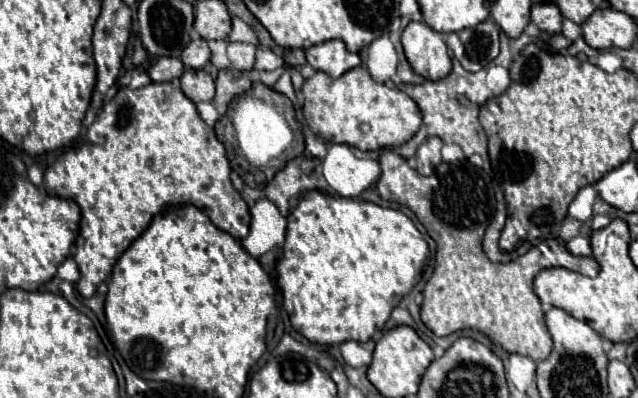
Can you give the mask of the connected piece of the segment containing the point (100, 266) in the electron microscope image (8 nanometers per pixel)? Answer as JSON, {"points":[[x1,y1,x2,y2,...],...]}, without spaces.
{"points":[[151,82,137,90,119,88,113,100,107,102,97,114,95,122,87,128,87,134,79,140,79,144,59,156,45,170,43,180,49,196,73,200,81,208,81,226,73,254,73,260,77,262,83,276,75,284,79,294,83,298,95,294,97,286,111,274,111,268,119,256,131,246,135,238,139,238,161,206,193,204,203,210,217,228,237,240,243,240,249,232,251,214,241,194,231,186,229,172,231,168,223,144,217,140,213,128,201,120,195,104,173,82]]}

